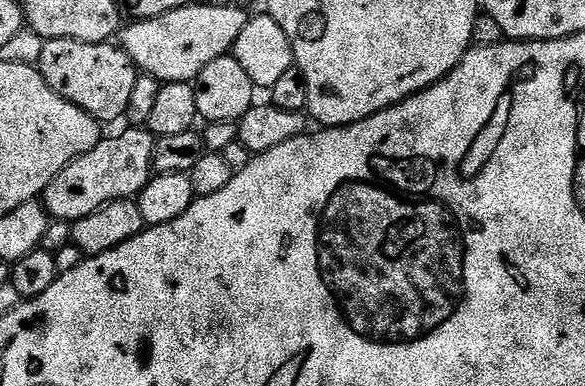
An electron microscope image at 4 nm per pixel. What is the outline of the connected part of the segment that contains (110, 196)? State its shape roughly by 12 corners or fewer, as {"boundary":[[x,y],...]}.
{"boundary":[[126,128],[70,162],[42,195],[72,224],[152,177],[155,135]]}

